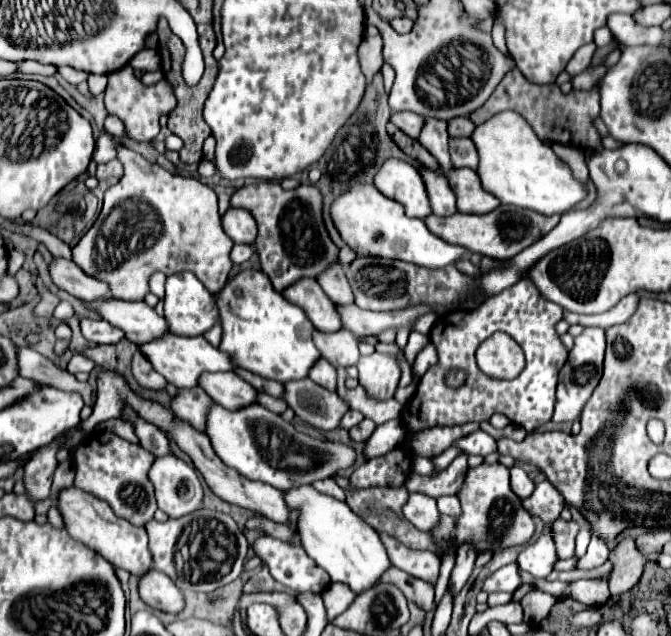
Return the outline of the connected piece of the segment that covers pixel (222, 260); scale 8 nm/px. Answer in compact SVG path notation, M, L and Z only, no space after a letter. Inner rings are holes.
M123 144L117 146L117 160L125 168L123 178L105 192L101 216L73 248L73 262L81 266L85 274L109 282L113 296L123 300L143 300L145 294L149 292L147 280L157 270L167 276L181 270L191 270L209 288L209 292L213 294L219 292L221 286L225 286L229 270L233 266L229 262L233 240L225 234L221 226L221 216L215 204L217 194L213 192L213 188L199 182L197 178L171 174L159 164L153 164L145 160L141 154L125 148Z

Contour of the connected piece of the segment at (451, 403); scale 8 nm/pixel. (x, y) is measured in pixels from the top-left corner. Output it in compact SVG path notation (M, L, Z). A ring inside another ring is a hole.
M523 278L521 282L517 282L517 286L503 290L501 294L497 294L497 298L489 298L489 302L483 302L475 310L453 310L453 312L439 316L439 320L437 320L437 356L439 356L439 362L425 372L425 376L419 380L417 394L403 410L403 424L407 426L407 430L419 432L423 428L433 428L433 426L455 426L455 424L467 424L467 422L483 422L483 420L489 420L495 412L505 414L513 424L523 426L527 432L533 432L541 424L547 424L551 414L553 414L557 374L569 356L569 350L565 348L565 344L561 342L561 338L555 330L555 324L559 320L563 320L563 312L565 310L561 306L543 298L539 288L529 278ZM495 332L509 334L515 342L521 344L521 348L525 352L527 366L515 380L495 380L477 368L475 352L477 352L479 344L487 336L493 336ZM451 370L465 372L465 382L457 388L451 388L445 380Z

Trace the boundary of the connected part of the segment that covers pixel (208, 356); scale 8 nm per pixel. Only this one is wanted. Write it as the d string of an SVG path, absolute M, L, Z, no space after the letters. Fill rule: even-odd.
M169 334L169 338L161 338L161 342L147 342L139 348L147 354L153 368L161 376L165 376L169 384L175 384L177 388L195 388L195 386L199 386L199 378L201 378L203 372L233 372L237 368L229 354L225 354L219 348L211 346L203 336L187 338L187 336Z

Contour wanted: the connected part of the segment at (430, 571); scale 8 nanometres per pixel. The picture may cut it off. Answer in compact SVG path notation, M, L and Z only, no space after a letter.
M381 534L381 540L385 542L389 560L393 562L393 566L401 568L403 572L421 578L425 582L437 582L439 576L439 564L435 554L425 554L425 552L415 552L409 550L405 546L401 546L401 542L393 542L393 538L389 538L387 534Z

